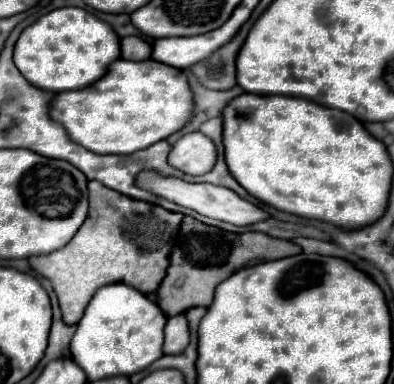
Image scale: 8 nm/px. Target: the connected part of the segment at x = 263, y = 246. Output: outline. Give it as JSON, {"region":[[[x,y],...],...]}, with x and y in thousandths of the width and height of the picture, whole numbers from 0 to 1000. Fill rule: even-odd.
{"region":[[[467,563],[452,604],[452,630],[462,646],[437,646],[431,693],[421,703],[411,740],[396,755],[396,792],[426,828],[452,823],[477,802],[497,797],[492,755],[503,755],[503,797],[528,802],[538,792],[543,750],[579,719],[589,719],[599,703],[635,688],[660,688],[670,677],[706,677],[766,656],[756,635],[741,635],[731,625],[706,625],[665,604],[619,604],[619,609],[569,604],[558,594],[508,583],[487,563]],[[442,750],[492,750],[492,755],[442,755]]]}

